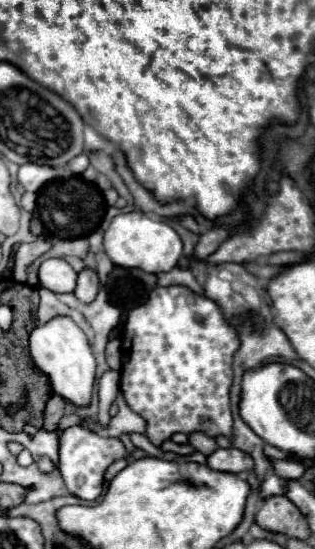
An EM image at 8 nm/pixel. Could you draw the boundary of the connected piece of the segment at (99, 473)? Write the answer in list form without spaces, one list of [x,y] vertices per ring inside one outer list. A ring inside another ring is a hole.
[[[81,425],[67,427],[59,439],[59,471],[69,493],[79,499],[97,499],[103,493],[103,475],[107,467],[121,457],[125,457],[125,447],[119,439],[101,437],[95,431],[85,429]]]

